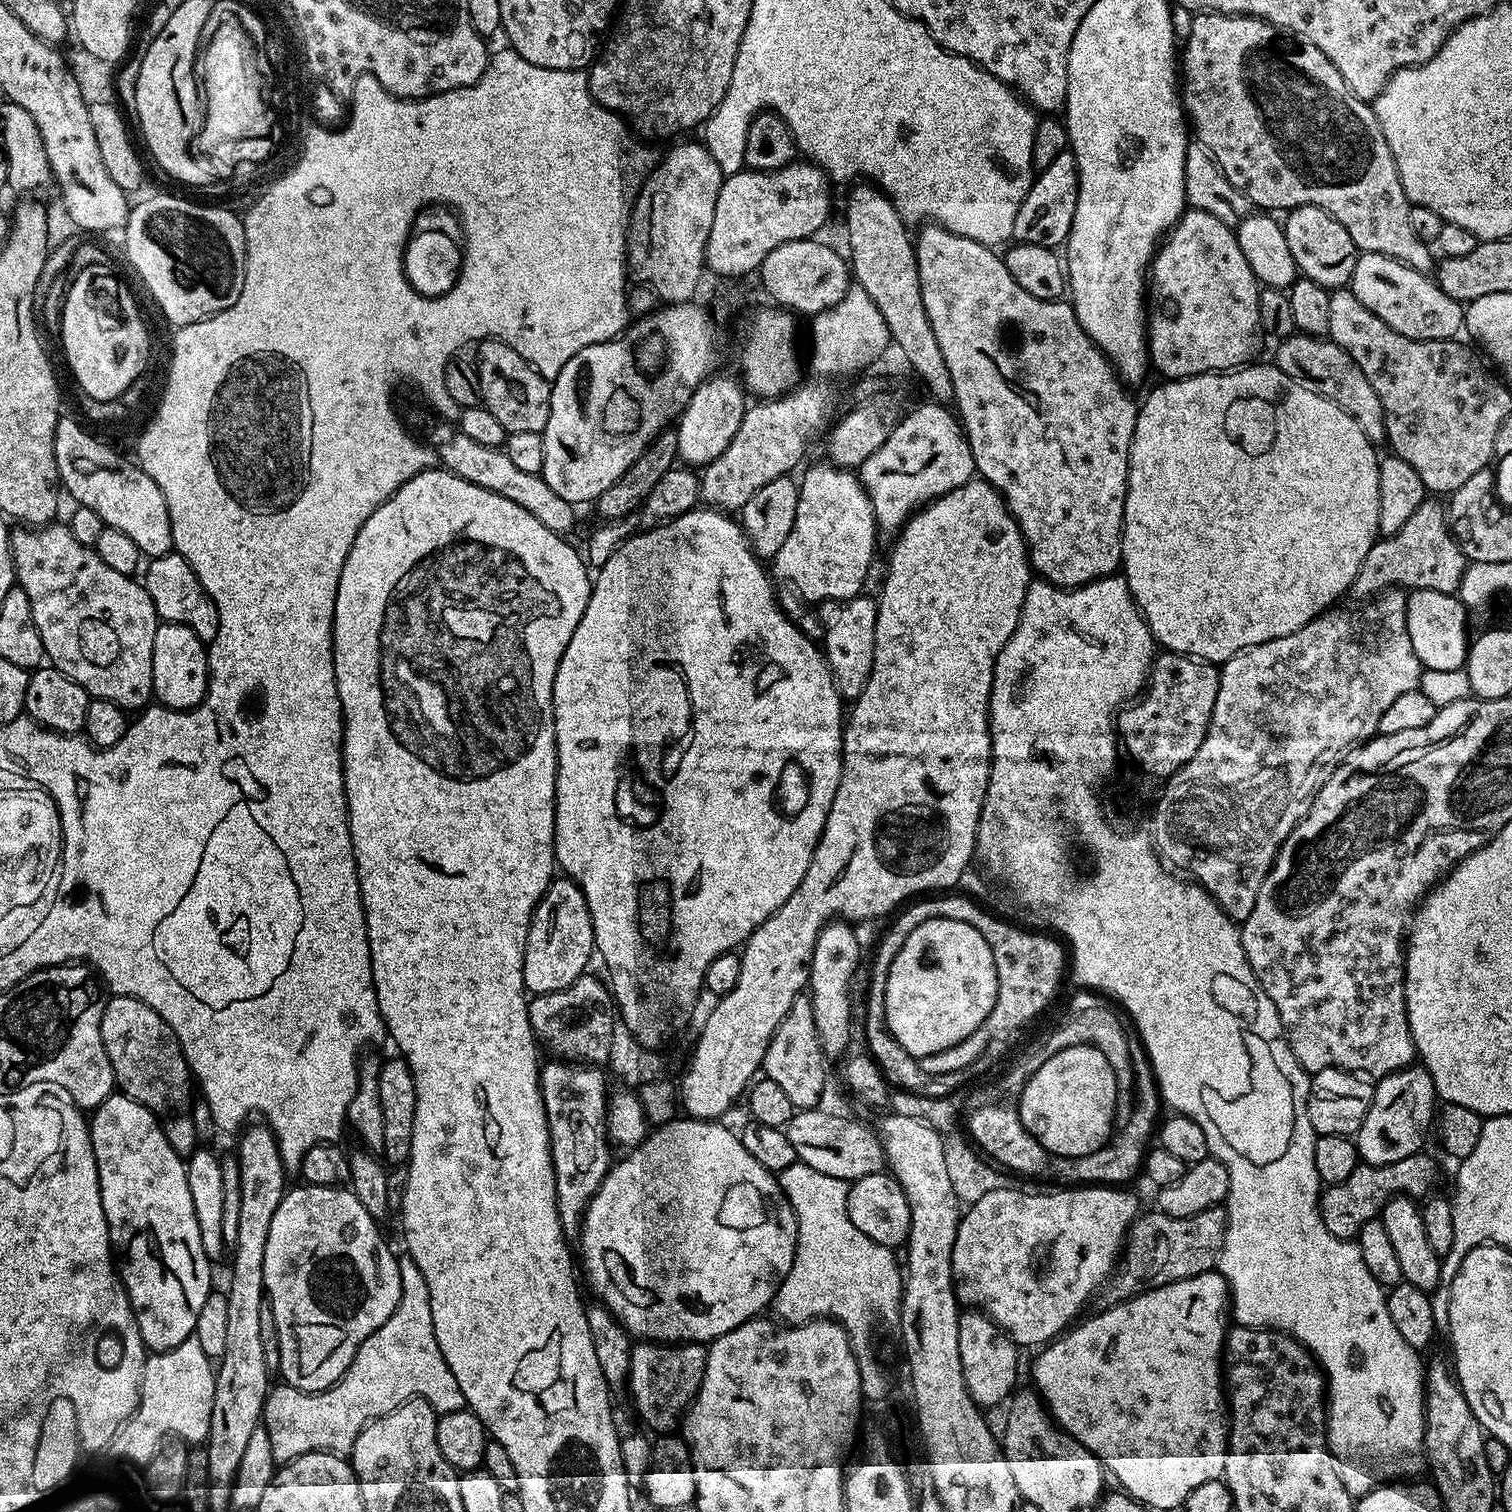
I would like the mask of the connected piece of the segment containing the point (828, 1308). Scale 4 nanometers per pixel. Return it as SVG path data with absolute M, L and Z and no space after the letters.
M799 1162L786 1166L786 1170L778 1173L778 1179L782 1190L788 1195L790 1206L796 1211L798 1234L790 1274L786 1274L782 1286L778 1286L770 1305L771 1311L776 1311L774 1316L777 1321L788 1326L808 1324L821 1318L835 1320L837 1324L842 1325L858 1362L860 1391L862 1394L872 1394L872 1378L880 1378L886 1371L885 1365L880 1364L879 1358L876 1357L876 1316L884 1324L899 1325L900 1298L904 1294L901 1261L900 1264L896 1261L897 1253L893 1249L866 1238L866 1234L862 1234L862 1230L858 1230L858 1226L850 1222L849 1181L830 1178L830 1174L822 1174L822 1170L814 1170Z

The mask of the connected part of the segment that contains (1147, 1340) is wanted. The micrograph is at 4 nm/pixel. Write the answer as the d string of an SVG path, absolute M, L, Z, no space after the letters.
M1219 1271L1198 1274L1166 1286L1151 1288L1137 1296L1131 1296L1123 1304L1114 1304L1103 1309L1097 1316L1089 1318L1085 1324L1077 1323L1071 1330L1065 1331L1059 1338L1051 1341L1039 1353L1040 1357L1032 1364L1032 1380L1035 1391L1039 1392L1053 1420L1073 1436L1086 1450L1098 1457L1109 1477L1117 1480L1119 1487L1132 1499L1144 1505L1145 1509L1177 1508L1184 1499L1202 1482L1221 1479L1224 1475L1224 1463L1228 1453L1229 1421L1226 1419L1226 1388L1222 1383L1222 1357L1224 1342L1230 1327L1230 1293L1228 1284Z

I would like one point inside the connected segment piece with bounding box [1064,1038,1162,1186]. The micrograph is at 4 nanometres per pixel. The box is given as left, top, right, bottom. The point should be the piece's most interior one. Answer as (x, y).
(1115, 1163)

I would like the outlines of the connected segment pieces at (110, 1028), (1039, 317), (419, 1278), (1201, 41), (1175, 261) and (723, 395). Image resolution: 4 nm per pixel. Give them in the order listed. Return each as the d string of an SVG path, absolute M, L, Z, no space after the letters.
M112 996L104 1005L102 1046L110 1058L115 1087L125 1096L151 1112L166 1134L169 1149L177 1157L187 1158L196 1151L198 1143L191 1117L194 1101L194 1077L184 1057L182 1046L170 1026L146 1002L133 996Z
M931 222L925 223L917 232L920 233L915 233L914 247L922 302L926 306L926 314L930 318L934 338L938 338L938 350L942 350L942 358L946 358L946 370L950 370L950 382L954 382L955 411L968 437L968 445L976 463L976 472L1000 491L1005 504L1012 511L1012 517L1016 519L1020 533L1024 536L1024 543L1028 546L1028 563L1031 571L1039 579L1069 590L1080 588L1092 580L1113 575L1121 567L1120 532L1124 529L1128 455L1134 438L1137 401L1134 402L1128 397L1129 389L1117 376L1116 369L1086 334L1086 330L1082 330L1071 303L1060 298L1043 300L1028 294L1011 276L1005 261L999 255L996 257L992 253L995 251L987 244L979 244Z
M401 1255L399 1261L402 1290L398 1306L362 1342L354 1362L340 1381L324 1392L304 1392L283 1382L269 1391L262 1426L271 1436L278 1462L295 1460L311 1452L351 1453L358 1434L375 1416L390 1414L390 1410L414 1396L428 1400L440 1414L458 1412L465 1407L462 1390L450 1374L442 1350L438 1350L438 1338L434 1338L430 1286L426 1286L426 1278L411 1256Z
M1197 12L1192 17L1192 25L1187 36L1182 40L1182 76L1188 81L1182 84L1182 103L1186 109L1187 119L1190 121L1191 131L1201 148L1208 151L1209 156L1215 160L1216 165L1222 170L1222 174L1232 183L1237 190L1248 197L1249 205L1260 210L1276 210L1272 208L1284 208L1291 210L1302 206L1318 206L1326 210L1342 226L1346 226L1346 234L1354 238L1354 246L1360 252L1377 252L1386 254L1414 270L1428 274L1434 268L1434 252L1425 241L1420 240L1414 230L1410 230L1410 210L1412 205L1406 198L1406 190L1402 190L1402 182L1398 174L1398 166L1394 162L1394 154L1390 154L1390 146L1380 129L1380 123L1376 117L1371 103L1359 100L1346 86L1342 74L1314 46L1314 42L1306 42L1291 34L1285 34L1273 24L1267 24L1264 20L1257 20L1254 16L1223 16L1221 12Z
M1185 211L1172 231L1165 235L1152 257L1150 311L1148 313L1148 359L1151 367L1168 380L1201 376L1203 372L1227 372L1251 365L1260 352L1258 294L1261 285L1238 246L1235 231L1214 214Z
M719 374L709 376L694 390L674 428L678 438L678 457L685 465L703 466L714 462L714 458L718 458L718 454L730 446L734 434L738 434L738 426L742 426L746 407L744 396L746 392L739 379L731 380Z

